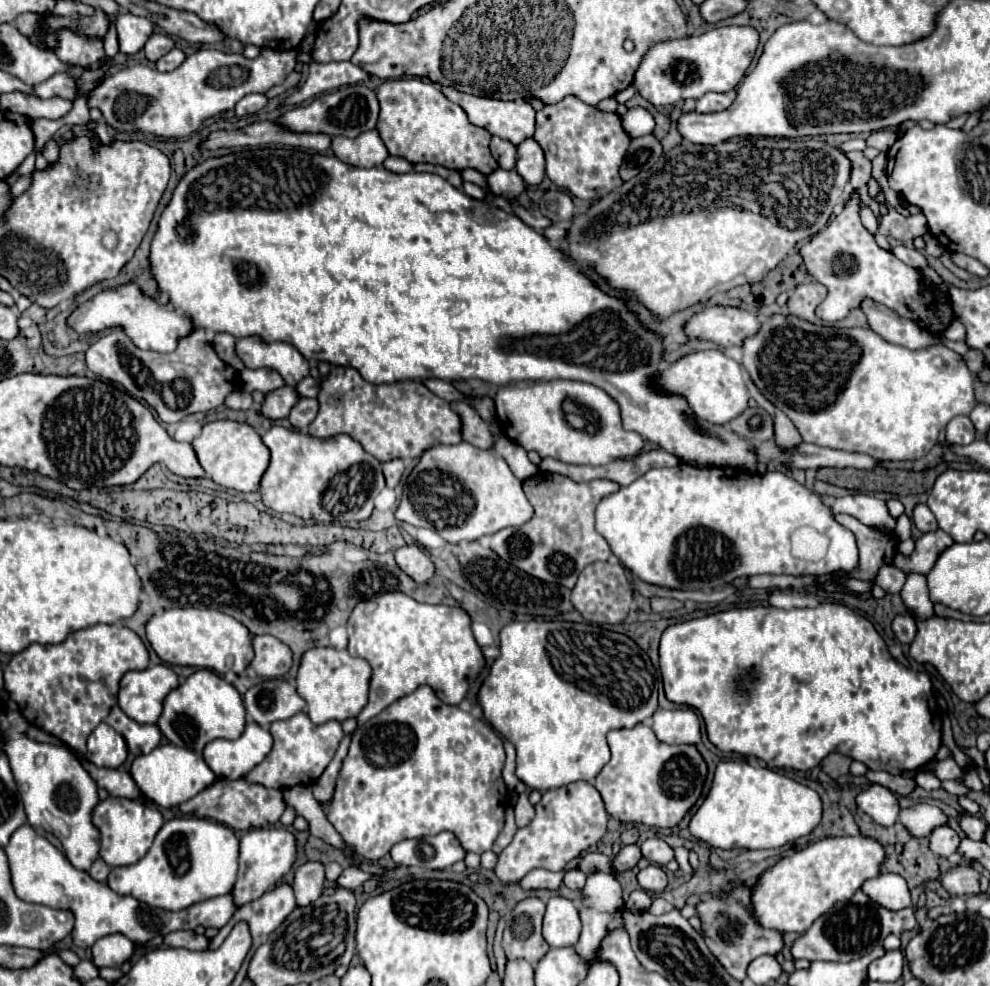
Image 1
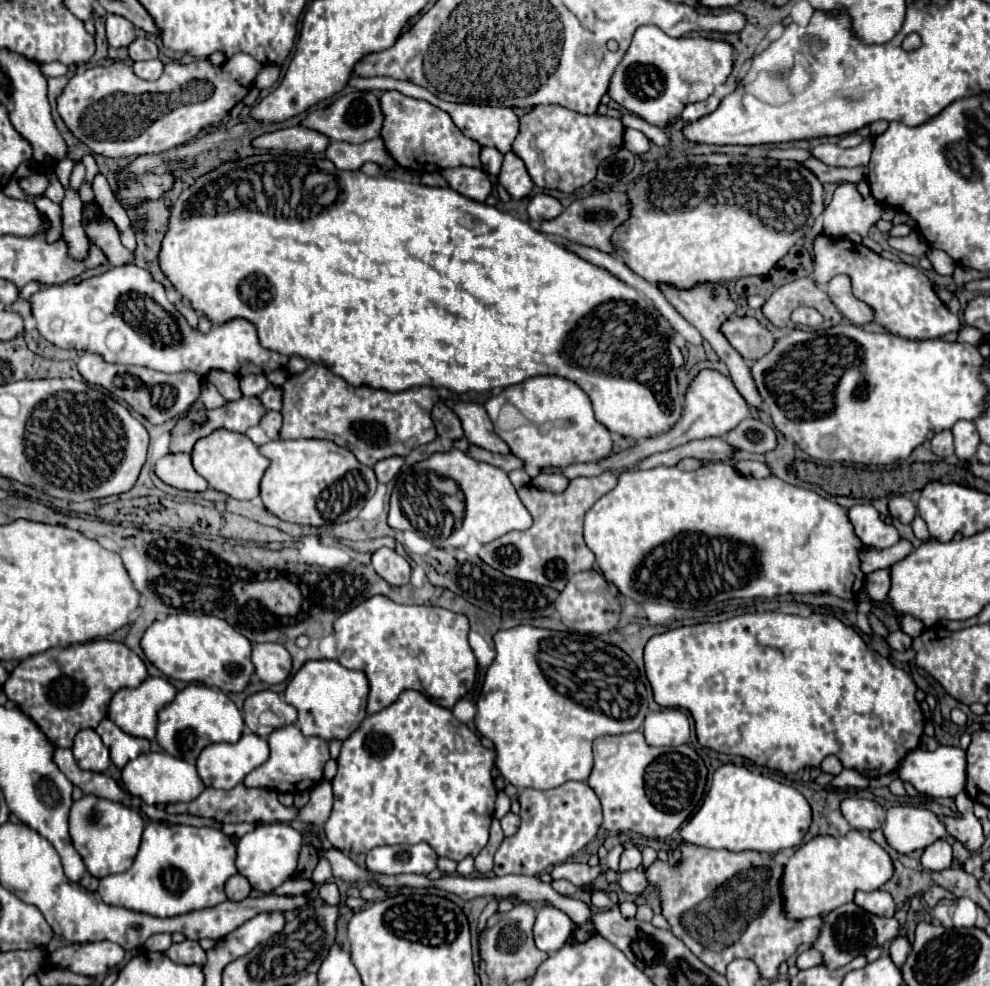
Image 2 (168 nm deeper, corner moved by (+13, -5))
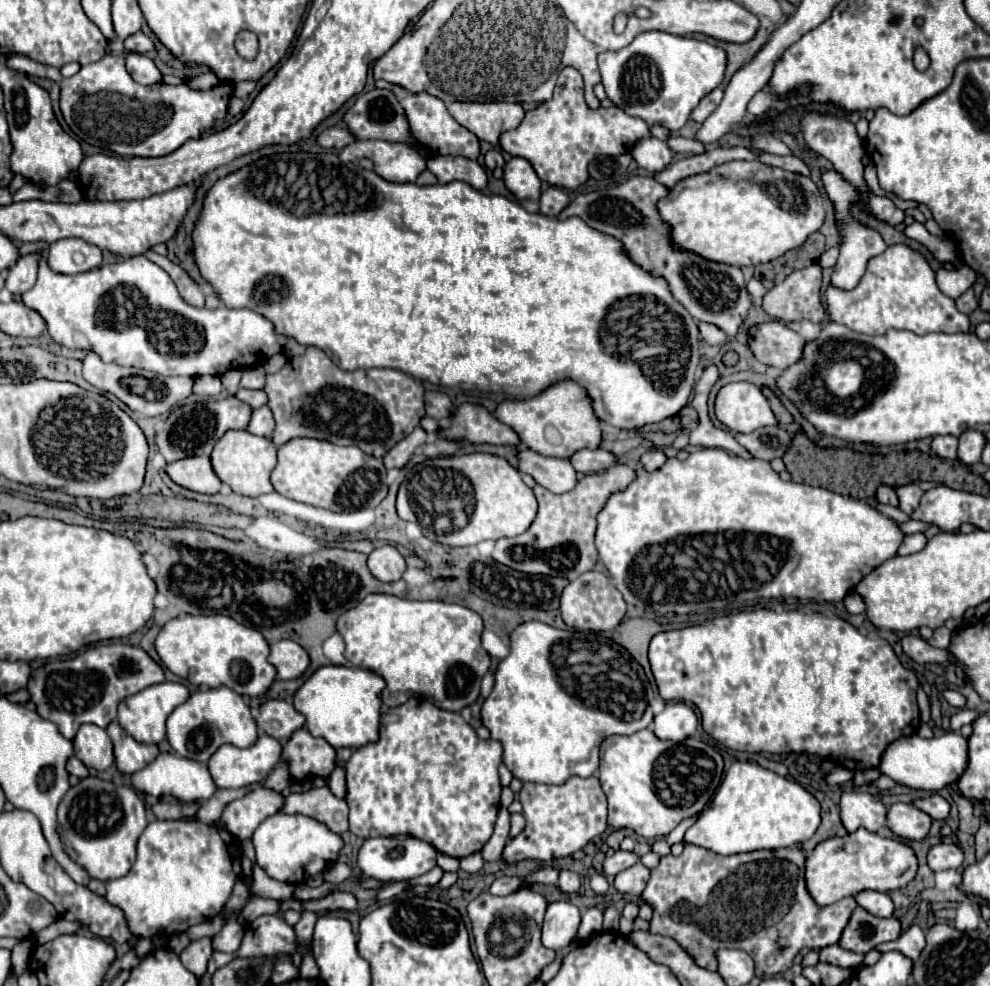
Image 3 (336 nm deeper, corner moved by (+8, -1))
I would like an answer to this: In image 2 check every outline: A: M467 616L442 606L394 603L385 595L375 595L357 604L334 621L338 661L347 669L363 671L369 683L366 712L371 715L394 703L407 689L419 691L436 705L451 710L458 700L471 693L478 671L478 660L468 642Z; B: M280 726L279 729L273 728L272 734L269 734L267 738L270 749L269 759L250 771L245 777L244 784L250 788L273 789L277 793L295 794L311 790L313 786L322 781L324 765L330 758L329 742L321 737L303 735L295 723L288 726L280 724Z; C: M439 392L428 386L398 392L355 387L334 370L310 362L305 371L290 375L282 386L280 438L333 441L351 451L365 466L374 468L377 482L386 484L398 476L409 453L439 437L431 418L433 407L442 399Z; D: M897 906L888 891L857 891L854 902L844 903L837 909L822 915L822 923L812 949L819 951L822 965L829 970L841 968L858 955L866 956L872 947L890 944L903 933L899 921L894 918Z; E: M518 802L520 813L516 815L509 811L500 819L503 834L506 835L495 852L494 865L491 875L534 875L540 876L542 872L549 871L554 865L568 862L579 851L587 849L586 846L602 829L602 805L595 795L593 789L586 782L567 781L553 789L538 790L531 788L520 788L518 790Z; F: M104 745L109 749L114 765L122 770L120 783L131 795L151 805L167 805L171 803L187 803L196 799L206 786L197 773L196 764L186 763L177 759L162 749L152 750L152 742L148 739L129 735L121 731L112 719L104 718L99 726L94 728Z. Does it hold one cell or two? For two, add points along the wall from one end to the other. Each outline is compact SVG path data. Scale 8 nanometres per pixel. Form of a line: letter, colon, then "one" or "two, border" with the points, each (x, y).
A: one
B: one
C: two, border (404, 457), (398, 455), (388, 456), (379, 460), (374, 467)
D: two, border (854, 903), (879, 916), (893, 918)
E: two, border (518, 814), (520, 818), (518, 828), (513, 834), (505, 836)
F: two, border (151, 749), (148, 753), (141, 753), (129, 760), (122, 767), (122, 770)

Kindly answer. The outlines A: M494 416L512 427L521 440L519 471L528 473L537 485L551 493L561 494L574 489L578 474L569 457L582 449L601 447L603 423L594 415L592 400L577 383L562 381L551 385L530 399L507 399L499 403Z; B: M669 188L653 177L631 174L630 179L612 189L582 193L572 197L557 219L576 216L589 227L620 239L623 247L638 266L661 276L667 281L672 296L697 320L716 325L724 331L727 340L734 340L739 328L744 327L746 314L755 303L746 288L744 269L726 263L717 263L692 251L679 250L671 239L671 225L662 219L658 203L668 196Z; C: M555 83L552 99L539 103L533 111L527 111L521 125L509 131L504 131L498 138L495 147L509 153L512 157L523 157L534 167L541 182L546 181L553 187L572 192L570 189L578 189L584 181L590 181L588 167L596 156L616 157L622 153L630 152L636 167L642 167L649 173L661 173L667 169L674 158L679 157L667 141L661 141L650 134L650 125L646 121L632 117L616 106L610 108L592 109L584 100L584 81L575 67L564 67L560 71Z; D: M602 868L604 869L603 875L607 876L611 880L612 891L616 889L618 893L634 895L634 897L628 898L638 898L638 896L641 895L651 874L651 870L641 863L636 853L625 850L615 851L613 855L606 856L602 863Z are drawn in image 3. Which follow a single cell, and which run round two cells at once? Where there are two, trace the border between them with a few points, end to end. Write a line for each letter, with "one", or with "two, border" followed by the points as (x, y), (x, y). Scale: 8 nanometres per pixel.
A: two, border (522, 445), (547, 456), (568, 460)
B: one
C: two, border (651, 136), (640, 138), (631, 147), (630, 151)
D: two, border (639, 860), (620, 870), (611, 880)

